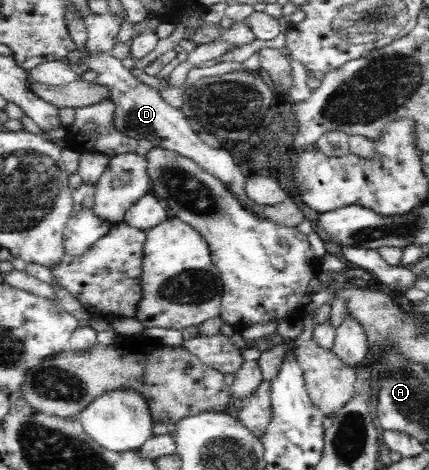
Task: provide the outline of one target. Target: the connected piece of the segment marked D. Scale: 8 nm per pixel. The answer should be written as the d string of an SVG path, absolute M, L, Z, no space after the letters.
M87 51L87 55L89 69L98 73L98 77L94 79L94 85L106 86L110 90L110 99L115 104L113 124L120 134L138 142L143 139L148 140L154 147L174 151L193 159L199 166L202 166L202 169L216 176L227 188L230 188L237 199L243 202L245 209L264 217L262 207L250 202L250 199L245 196L244 182L247 177L242 174L240 166L236 164L230 151L223 148L213 149L210 145L203 143L198 133L191 129L189 119L184 116L184 113L168 105L156 89L142 83L141 78L136 78L129 69L122 65L122 60L112 57L109 52L93 55Z

